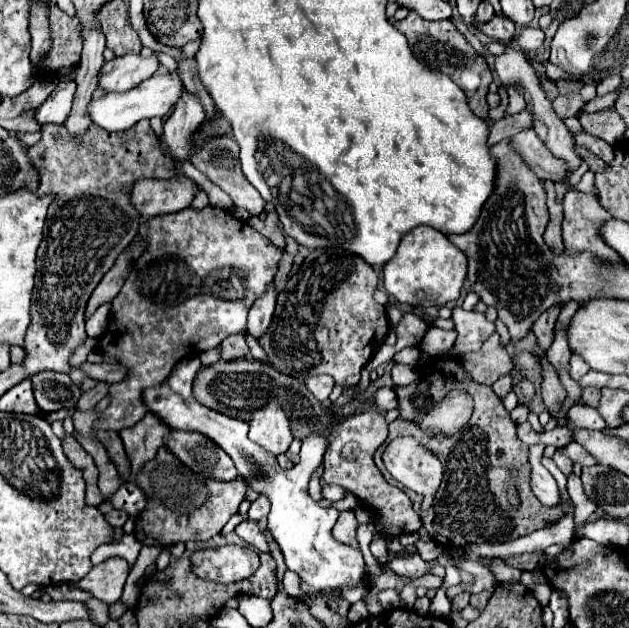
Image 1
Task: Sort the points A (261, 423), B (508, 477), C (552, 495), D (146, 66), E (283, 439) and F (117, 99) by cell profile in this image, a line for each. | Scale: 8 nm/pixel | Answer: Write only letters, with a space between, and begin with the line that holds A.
A E
B
C
D
F

